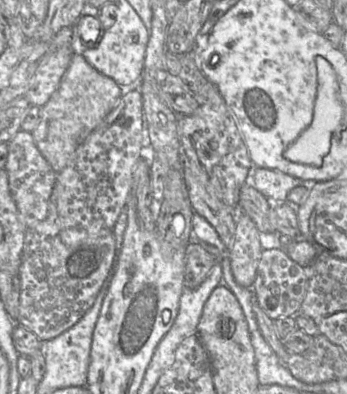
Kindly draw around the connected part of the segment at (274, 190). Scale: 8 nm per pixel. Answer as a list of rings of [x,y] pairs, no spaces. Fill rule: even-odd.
[[[254,167],[252,173],[251,184],[261,192],[265,197],[274,203],[281,203],[287,201],[288,193],[296,186],[303,185],[309,189],[317,182],[314,181],[302,181],[298,178],[285,174],[281,171],[267,168]]]

